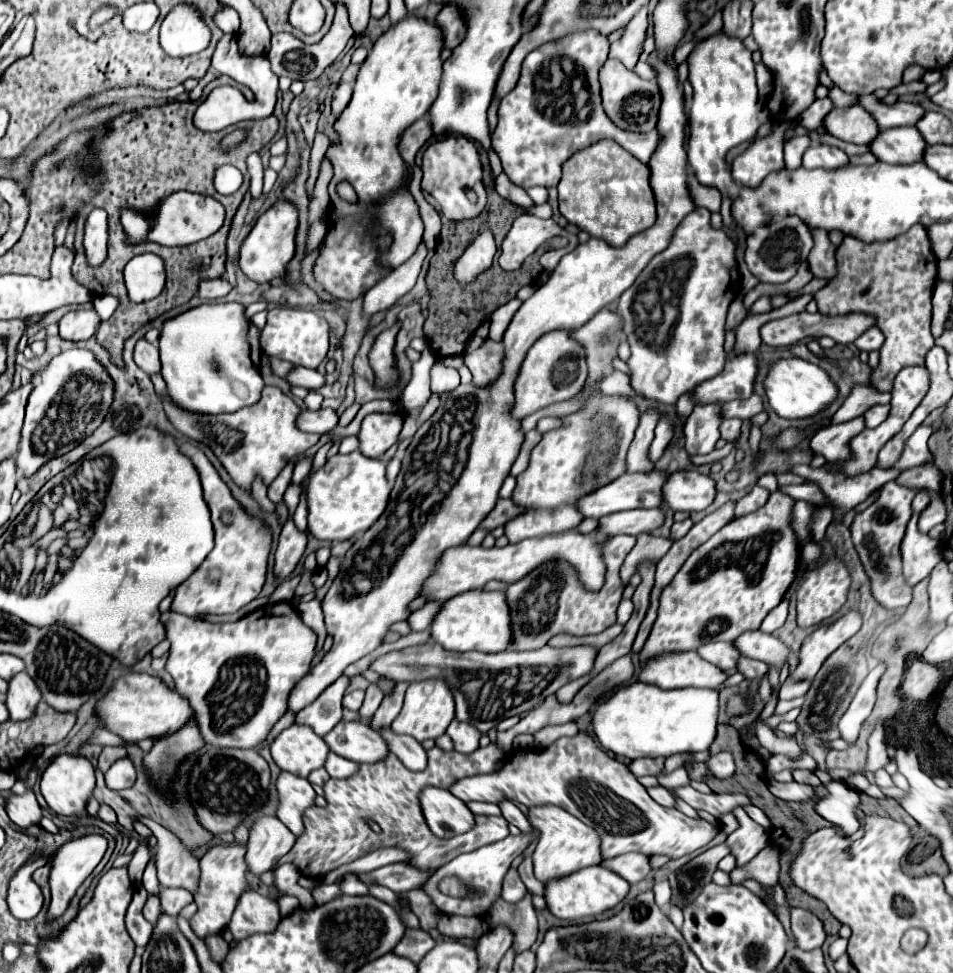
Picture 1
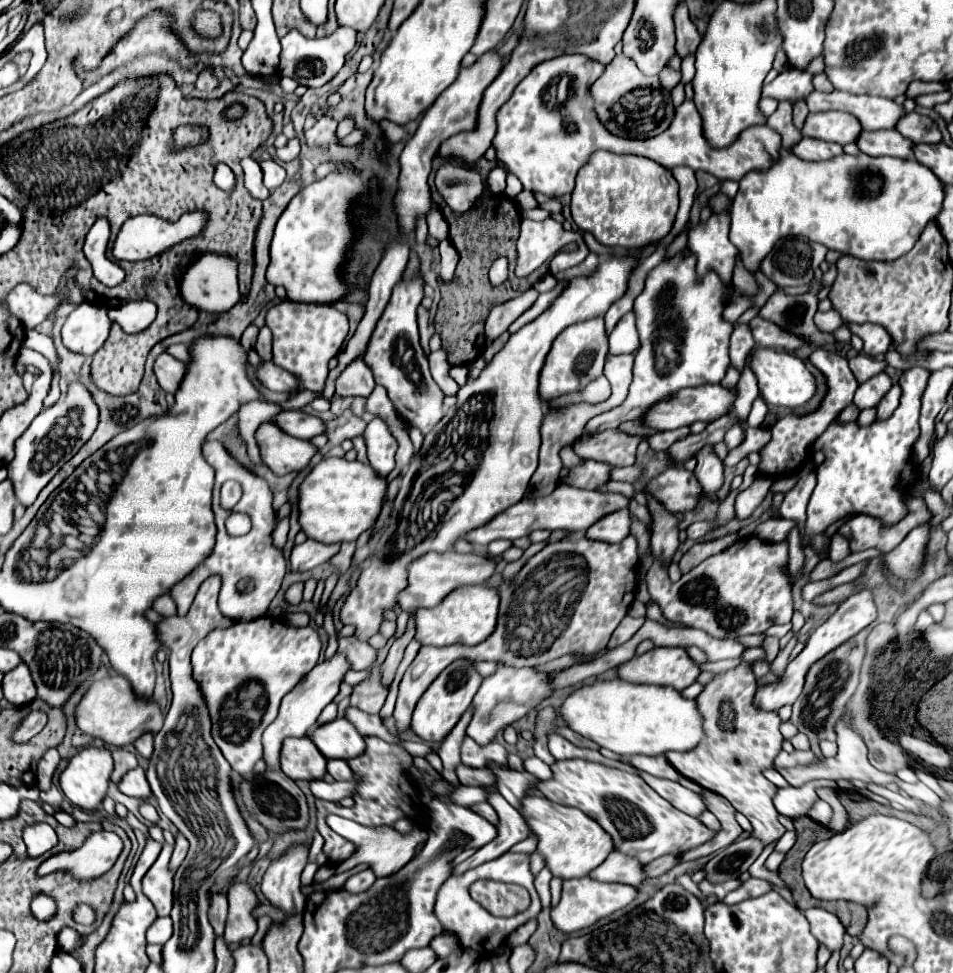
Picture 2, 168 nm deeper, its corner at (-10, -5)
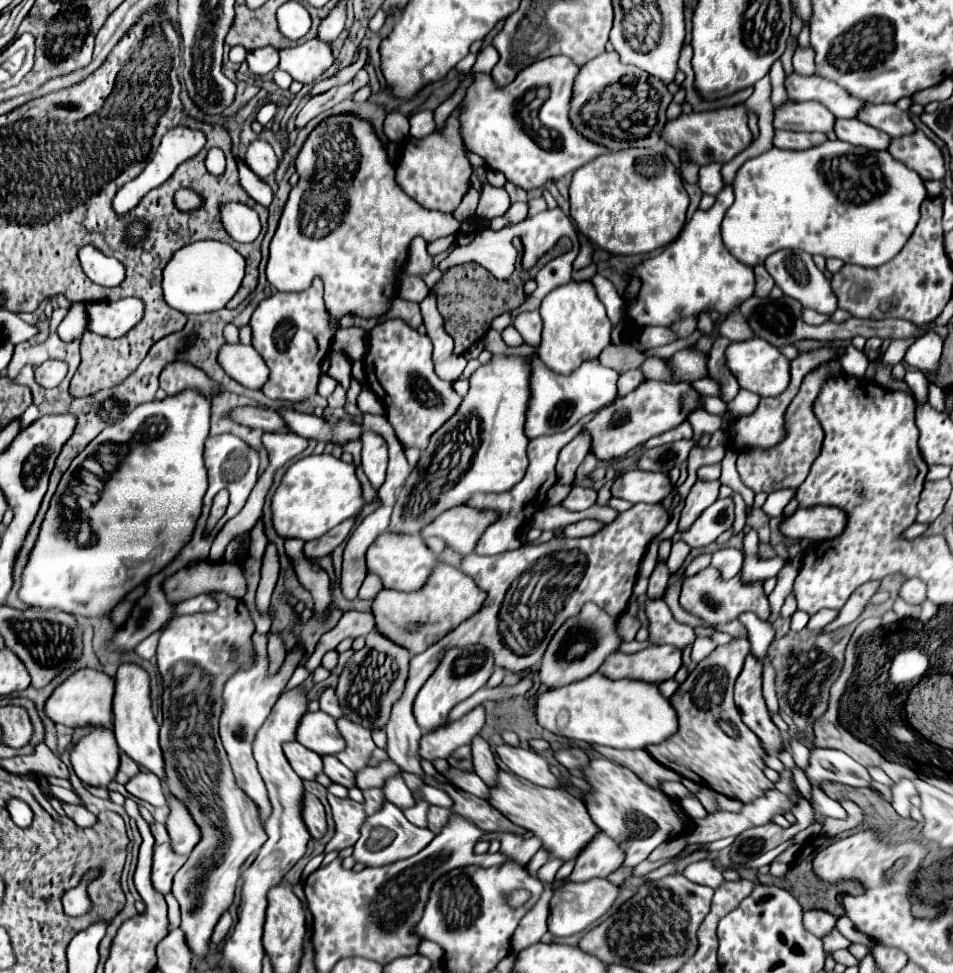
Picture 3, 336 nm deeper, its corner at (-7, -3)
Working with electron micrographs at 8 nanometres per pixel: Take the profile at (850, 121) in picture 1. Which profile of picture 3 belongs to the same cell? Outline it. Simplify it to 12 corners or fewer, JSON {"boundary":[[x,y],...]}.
{"boundary":[[787,101],[775,129],[833,131],[835,115],[817,101]]}

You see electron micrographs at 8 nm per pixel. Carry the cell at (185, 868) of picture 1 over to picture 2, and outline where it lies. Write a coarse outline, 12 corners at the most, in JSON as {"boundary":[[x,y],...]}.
{"boundary":[[212,893],[208,919],[216,935],[224,933],[226,895]]}

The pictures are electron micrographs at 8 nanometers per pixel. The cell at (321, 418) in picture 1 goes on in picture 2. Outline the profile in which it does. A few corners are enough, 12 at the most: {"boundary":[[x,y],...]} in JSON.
{"boundary":[[282,411],[276,423],[288,435],[310,441],[326,431],[320,417]]}

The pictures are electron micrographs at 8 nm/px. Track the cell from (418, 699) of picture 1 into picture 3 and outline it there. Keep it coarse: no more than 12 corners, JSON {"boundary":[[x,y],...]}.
{"boundary":[[485,647],[443,655],[415,697],[423,731],[489,681],[493,655]]}

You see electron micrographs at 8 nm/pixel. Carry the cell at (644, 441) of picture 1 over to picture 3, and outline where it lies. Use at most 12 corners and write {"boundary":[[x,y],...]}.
{"boundary":[[665,563],[649,579],[647,597],[663,597],[669,575]]}

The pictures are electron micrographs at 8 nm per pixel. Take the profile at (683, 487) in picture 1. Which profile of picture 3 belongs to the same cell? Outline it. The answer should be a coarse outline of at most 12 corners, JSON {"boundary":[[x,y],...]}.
{"boundary":[[621,473],[611,495],[629,503],[661,503],[673,493],[669,477]]}

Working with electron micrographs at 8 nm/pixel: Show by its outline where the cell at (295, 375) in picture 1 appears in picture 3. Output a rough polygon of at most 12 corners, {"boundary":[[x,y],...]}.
{"boundary":[[223,343],[217,361],[231,379],[261,389],[267,365],[251,345]]}

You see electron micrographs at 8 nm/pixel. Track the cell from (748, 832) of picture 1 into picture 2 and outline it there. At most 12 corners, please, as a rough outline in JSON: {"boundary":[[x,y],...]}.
{"boundary":[[748,663],[696,699],[706,743],[666,753],[732,803],[766,845],[786,829],[762,777],[782,749],[780,717],[754,705]]}

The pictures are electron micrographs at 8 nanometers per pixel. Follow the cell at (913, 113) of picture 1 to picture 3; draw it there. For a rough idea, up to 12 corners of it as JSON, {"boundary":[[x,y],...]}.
{"boundary":[[821,75],[785,77],[791,101],[819,101],[851,119],[865,105]]}

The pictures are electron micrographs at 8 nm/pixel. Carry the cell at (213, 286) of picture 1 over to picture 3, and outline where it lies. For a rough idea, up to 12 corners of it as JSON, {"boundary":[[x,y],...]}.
{"boundary":[[195,241],[163,269],[165,303],[185,315],[227,305],[245,259]]}

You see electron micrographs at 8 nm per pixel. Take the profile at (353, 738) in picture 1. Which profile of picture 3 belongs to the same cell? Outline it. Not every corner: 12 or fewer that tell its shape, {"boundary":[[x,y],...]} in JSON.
{"boundary":[[305,713],[297,741],[317,755],[335,755],[345,741],[335,719]]}

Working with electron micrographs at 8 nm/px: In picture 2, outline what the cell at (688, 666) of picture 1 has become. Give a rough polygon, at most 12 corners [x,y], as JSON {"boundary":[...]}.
{"boundary":[[654,647],[620,665],[620,679],[674,687],[700,667],[680,647]]}

